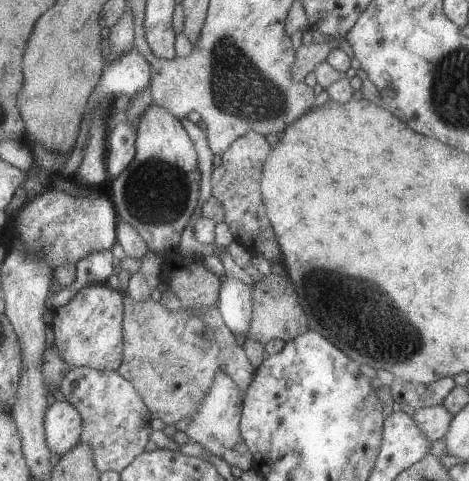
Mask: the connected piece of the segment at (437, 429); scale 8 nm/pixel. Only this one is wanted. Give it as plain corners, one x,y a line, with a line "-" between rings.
440,404
415,409
410,418
415,422
421,435
433,443
445,437
452,415

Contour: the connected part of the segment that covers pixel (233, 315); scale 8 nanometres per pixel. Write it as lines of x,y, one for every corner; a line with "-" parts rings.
231,275
221,276
216,308
233,335
246,336
252,316
251,290

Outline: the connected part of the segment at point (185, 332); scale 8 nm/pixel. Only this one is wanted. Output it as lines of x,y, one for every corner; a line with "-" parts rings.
126,293
122,296
122,304
122,362
116,372
139,392
152,419
175,425
181,418
194,414
211,387
215,370
223,364
221,348
212,336
205,338
203,330
206,326
202,320
182,309
168,312
151,298
137,303

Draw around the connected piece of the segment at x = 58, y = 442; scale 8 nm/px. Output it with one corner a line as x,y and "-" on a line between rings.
51,400
43,418
46,446
51,454
65,454
78,444
81,418
69,402

